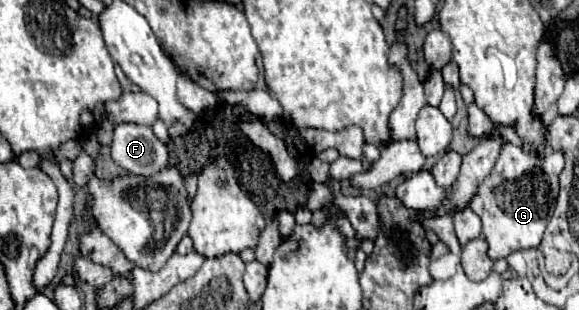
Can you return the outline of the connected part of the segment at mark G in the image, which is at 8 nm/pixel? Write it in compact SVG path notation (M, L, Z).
M507 143L495 163L491 175L479 185L469 207L483 221L483 237L489 243L489 257L503 259L517 249L537 247L543 231L553 215L559 193L559 173L563 169L563 155L549 151L543 155L529 155L517 145Z

